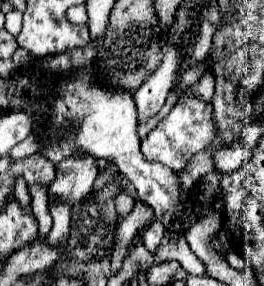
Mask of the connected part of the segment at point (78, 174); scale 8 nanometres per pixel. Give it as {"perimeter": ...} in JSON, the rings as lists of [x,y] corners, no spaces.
{"perimeter":[[[73,154],[57,164],[55,180],[49,184],[49,198],[61,198],[63,202],[75,204],[91,194],[93,182],[99,174],[97,158],[91,154]]]}

